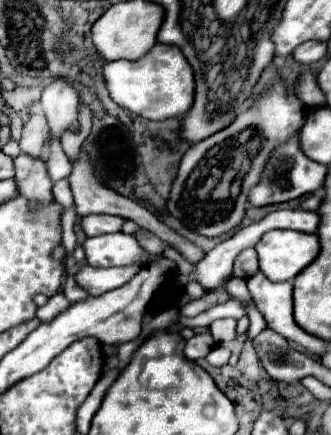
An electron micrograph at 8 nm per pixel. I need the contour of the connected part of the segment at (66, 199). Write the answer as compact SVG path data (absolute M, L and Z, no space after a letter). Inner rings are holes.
M68 180L65 183L57 183L57 187L54 185L52 193L54 200L63 206L62 213L74 204L73 194ZM58 186L60 186L60 190L58 190Z

